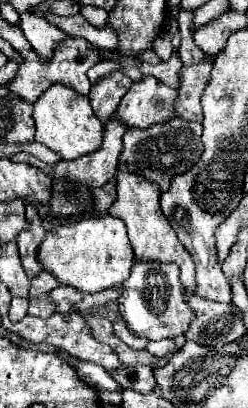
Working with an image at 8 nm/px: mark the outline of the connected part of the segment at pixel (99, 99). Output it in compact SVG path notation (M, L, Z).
M111 73L111 75L99 79L91 87L91 93L89 93L91 107L93 107L95 115L101 119L101 123L107 123L113 117L121 97L129 91L129 85L133 85L133 81L127 75Z

